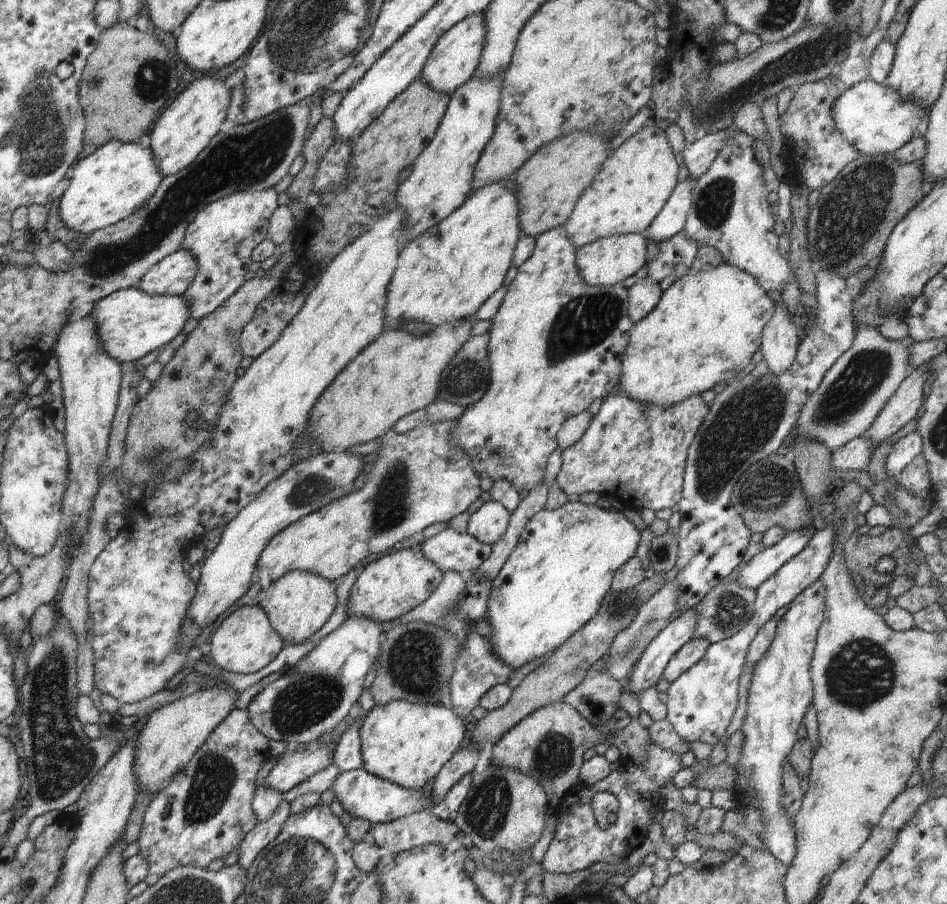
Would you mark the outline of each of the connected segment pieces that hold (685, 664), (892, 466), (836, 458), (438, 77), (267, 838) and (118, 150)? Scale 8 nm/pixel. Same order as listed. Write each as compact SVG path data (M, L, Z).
M706 639L688 641L668 661L663 672L663 678L672 684L681 674L684 674L691 666L704 658L709 646L709 641Z
M912 432L902 437L893 444L890 454L887 456L885 466L885 478L896 479L916 456L923 452L923 438L918 432Z
M866 436L856 437L848 441L838 451L831 454L831 465L839 473L840 470L867 470L873 453L873 442Z
M476 13L461 20L448 29L448 32L445 32L434 45L421 74L421 78L433 91L451 96L459 86L473 77L484 44L485 22L483 14Z
M283 800L272 816L258 822L257 826L244 837L239 846L238 866L243 869L252 866L258 854L280 834L284 821L291 815L290 807L290 803Z
M111 140L72 167L68 188L59 199L60 218L71 231L85 235L99 231L140 210L154 196L162 179L149 148Z

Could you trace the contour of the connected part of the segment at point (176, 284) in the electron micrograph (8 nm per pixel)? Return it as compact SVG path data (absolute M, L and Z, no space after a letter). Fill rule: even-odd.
M180 249L157 262L138 282L136 288L149 295L182 297L197 269L191 252Z

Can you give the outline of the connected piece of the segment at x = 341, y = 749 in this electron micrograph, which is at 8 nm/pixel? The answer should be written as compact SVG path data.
M352 725L338 739L333 752L333 763L344 772L362 768L362 761L359 729Z

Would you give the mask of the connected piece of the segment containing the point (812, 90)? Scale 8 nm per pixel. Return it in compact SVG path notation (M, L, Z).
M830 76L813 83L800 85L794 91L794 97L790 102L790 106L788 106L788 110L786 110L782 118L779 118L781 136L784 142L781 155L786 166L786 174L790 176L790 181L786 181L790 186L806 185L810 191L818 190L818 188L830 184L842 172L844 166L856 160L856 157L860 155L854 146L840 134L832 120L831 110L833 102L846 89L846 87L839 89L838 81L840 81L839 78Z

